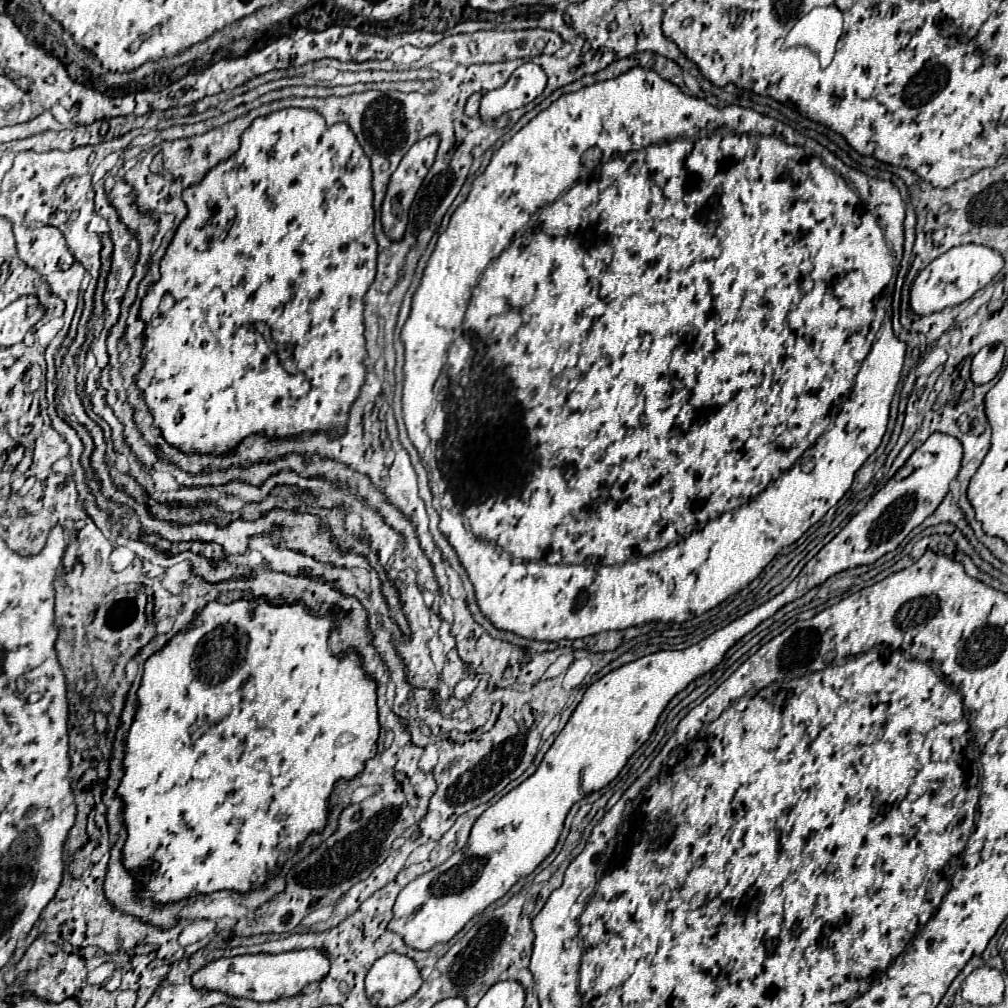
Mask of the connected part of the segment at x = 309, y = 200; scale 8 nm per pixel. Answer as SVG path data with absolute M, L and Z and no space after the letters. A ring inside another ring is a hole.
M280 109L280 111L274 111L266 117L258 117L250 123L250 127L242 133L240 137L240 149L226 161L218 163L216 167L212 167L206 177L198 183L198 185L192 185L188 189L182 191L184 195L184 203L188 207L188 215L186 219L178 225L176 233L174 233L174 239L170 241L168 249L166 249L166 255L160 259L160 279L156 283L152 283L148 287L148 293L146 297L142 299L140 303L140 317L144 321L144 331L142 331L142 369L138 373L138 389L140 389L140 395L142 399L146 401L152 417L154 417L154 425L160 429L162 437L166 439L168 445L180 449L182 453L190 455L190 453L198 453L198 455L220 455L220 453L228 453L228 451L234 451L246 437L250 435L264 435L264 437L270 437L270 439L290 439L290 437L298 437L298 435L304 435L304 433L320 433L320 431L336 431L338 435L342 435L346 431L346 421L348 421L348 413L350 413L350 407L354 405L354 401L358 399L360 395L360 389L366 381L366 365L364 365L364 359L366 359L366 339L364 339L364 295L366 291L370 289L372 281L374 281L374 275L376 275L376 257L378 257L378 243L374 239L374 207L372 207L372 201L374 201L374 191L372 191L372 169L370 169L370 159L366 157L364 149L360 147L360 143L356 141L356 135L352 133L352 129L346 125L346 123L334 123L334 125L326 125L324 117L318 113L318 111L312 111L312 109ZM164 295L170 295L174 305L168 309L168 311L162 311L160 305L162 305L162 299ZM266 327L270 329L270 335L272 335L272 341L266 341L264 333L266 333ZM282 349L288 349L292 355L290 355L290 365L282 363L280 361L280 353Z

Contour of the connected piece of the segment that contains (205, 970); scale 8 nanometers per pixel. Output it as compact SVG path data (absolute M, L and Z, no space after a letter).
M306 949L306 951L288 951L288 953L260 953L260 955L236 955L236 957L222 957L216 961L206 963L192 975L194 989L206 991L222 991L230 997L244 997L252 1001L276 1001L280 997L298 995L306 985L318 983L322 975L330 969L326 955L322 951Z

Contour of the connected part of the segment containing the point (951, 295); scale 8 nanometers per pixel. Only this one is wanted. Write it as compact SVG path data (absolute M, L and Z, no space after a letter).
M984 245L952 247L950 251L946 251L920 271L910 289L910 307L914 313L920 315L930 315L946 307L956 307L970 299L978 289L986 287L1000 273L1002 267L1004 267L1002 255L990 247Z

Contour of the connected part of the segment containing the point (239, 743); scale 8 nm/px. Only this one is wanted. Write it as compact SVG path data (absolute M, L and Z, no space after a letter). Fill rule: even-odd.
M212 601L208 603L200 613L198 617L192 621L190 629L184 631L184 633L178 633L162 651L158 651L156 655L152 655L146 665L144 665L144 677L142 677L142 687L138 691L138 699L140 699L140 709L136 713L136 719L132 723L132 729L128 733L128 741L126 741L126 757L124 757L124 777L122 777L122 783L118 787L118 795L124 799L126 807L124 807L124 823L126 823L126 829L128 829L128 839L126 839L126 845L124 845L124 867L132 873L136 873L138 869L138 879L142 881L144 885L144 899L152 899L160 905L164 903L170 903L170 901L180 901L180 899L186 899L192 895L192 891L196 893L212 893L212 891L220 891L220 889L232 889L232 891L240 891L240 893L248 893L252 889L252 875L258 875L258 881L264 883L270 875L270 871L276 871L278 867L278 855L280 855L280 849L298 849L300 843L310 835L310 831L322 831L324 825L326 825L326 805L328 805L328 797L332 793L332 787L334 783L344 777L344 779L352 779L356 777L362 769L364 769L364 763L366 759L374 757L374 747L376 747L376 739L378 739L378 731L380 731L380 725L378 725L378 707L376 707L376 695L374 695L374 681L372 679L366 679L366 675L362 675L362 665L358 663L358 653L350 653L346 657L334 657L330 653L330 649L326 647L326 641L328 641L328 635L330 635L330 629L334 629L334 623L336 623L336 615L324 615L324 617L314 617L310 615L310 611L304 607L304 605L292 605L292 607L284 607L284 605L272 605L268 601L258 601L254 611L252 611L252 603L250 601L234 601L230 605L222 605L218 601ZM148 863L160 863L158 871L146 871L146 869L140 869L140 867L146 867Z

